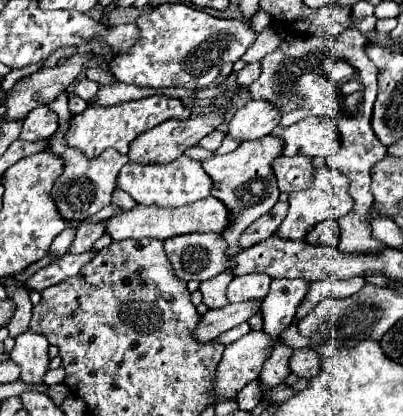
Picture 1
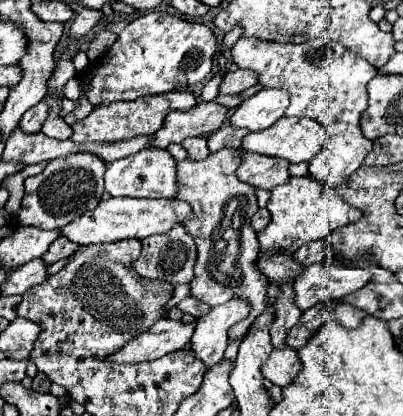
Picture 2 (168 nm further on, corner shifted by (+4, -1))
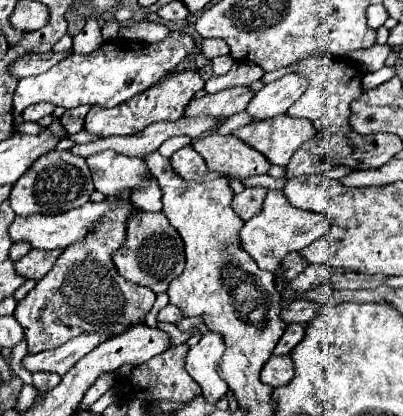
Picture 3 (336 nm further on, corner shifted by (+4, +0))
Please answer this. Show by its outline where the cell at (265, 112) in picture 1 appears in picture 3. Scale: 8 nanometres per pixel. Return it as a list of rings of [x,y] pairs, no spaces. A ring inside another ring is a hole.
[[[291,72],[271,84],[265,84],[263,90],[255,94],[255,98],[249,102],[247,112],[255,120],[267,120],[277,114],[285,114],[295,100],[301,98],[301,94],[307,90],[307,78],[299,76],[297,72]]]

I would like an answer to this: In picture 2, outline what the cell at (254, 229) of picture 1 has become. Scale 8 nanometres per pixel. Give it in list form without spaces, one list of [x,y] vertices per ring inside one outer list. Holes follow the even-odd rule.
[[[259,209],[259,211],[253,215],[253,219],[251,219],[251,227],[253,227],[255,233],[259,233],[263,227],[267,227],[269,221],[271,221],[271,213],[269,213],[267,209]]]

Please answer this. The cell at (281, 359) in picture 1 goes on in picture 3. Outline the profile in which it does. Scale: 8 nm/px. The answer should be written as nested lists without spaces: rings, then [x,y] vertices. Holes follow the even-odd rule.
[[[269,190],[261,214],[253,216],[251,220],[247,220],[243,224],[243,228],[239,232],[239,242],[241,242],[241,248],[249,252],[249,256],[255,260],[259,268],[277,274],[279,262],[289,252],[297,252],[303,246],[309,246],[311,242],[323,238],[327,228],[329,228],[327,216],[299,210],[299,208],[289,204],[289,200],[283,196],[281,190]]]

